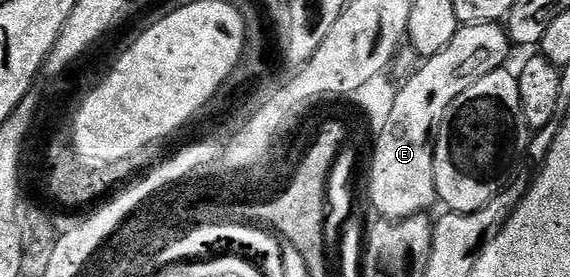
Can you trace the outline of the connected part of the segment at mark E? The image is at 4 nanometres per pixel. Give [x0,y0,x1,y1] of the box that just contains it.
[369,23,509,219]

